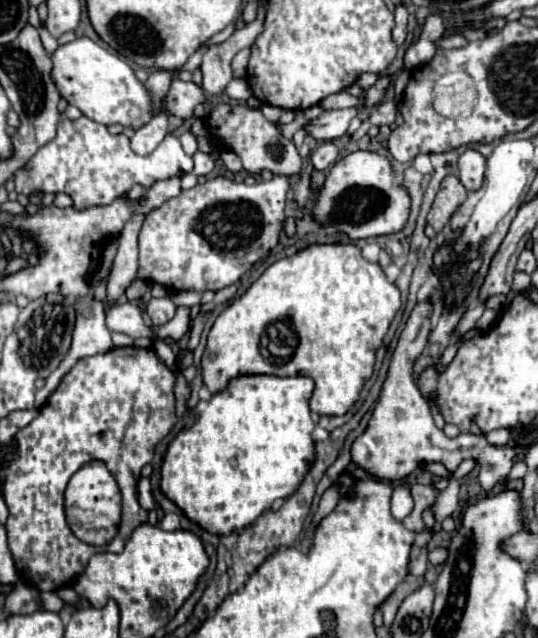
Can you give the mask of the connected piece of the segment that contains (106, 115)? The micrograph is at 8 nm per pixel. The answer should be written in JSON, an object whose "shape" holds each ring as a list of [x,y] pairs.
{"shape":[[[82,37],[72,43],[60,45],[50,57],[54,61],[52,75],[60,95],[70,105],[78,107],[86,117],[102,125],[120,123],[122,127],[132,129],[140,129],[152,119],[152,95],[144,87],[144,83],[138,81],[134,69],[92,39]]]}

